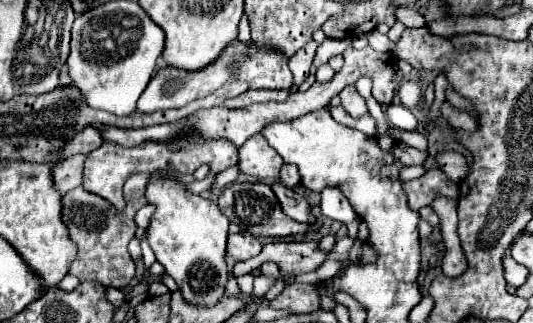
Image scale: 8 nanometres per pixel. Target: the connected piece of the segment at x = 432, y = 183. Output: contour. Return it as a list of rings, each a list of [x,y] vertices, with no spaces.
[[[439,168],[427,170],[421,178],[403,182],[403,190],[407,194],[407,204],[411,210],[419,210],[421,206],[429,206],[433,198],[447,196],[459,198],[459,186],[453,184]]]

